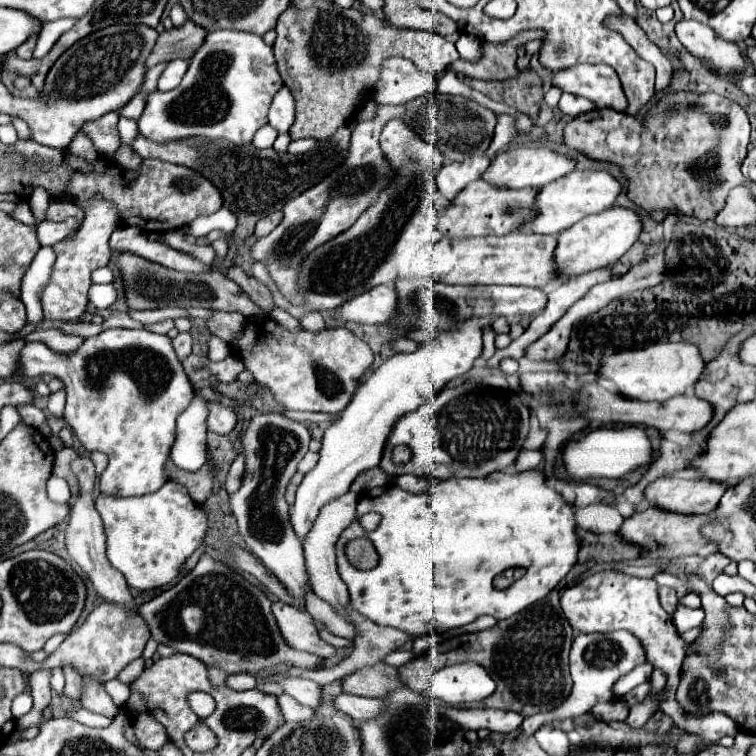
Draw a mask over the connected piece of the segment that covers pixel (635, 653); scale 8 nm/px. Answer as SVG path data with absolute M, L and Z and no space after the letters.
M626 630L606 632L606 634L598 634L598 632L596 634L578 634L570 648L570 674L574 680L572 694L556 710L547 710L544 713L525 718L521 726L523 735L534 734L541 726L550 724L552 720L584 716L598 702L612 702L614 700L612 688L618 682L618 678L628 674L632 668L636 668L642 662L646 662L646 652L644 652L640 640Z

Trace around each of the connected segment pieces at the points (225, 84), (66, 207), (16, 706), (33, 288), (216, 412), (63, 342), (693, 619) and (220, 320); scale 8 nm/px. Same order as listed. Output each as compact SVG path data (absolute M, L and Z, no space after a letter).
M238 30L208 32L202 46L190 60L180 86L170 92L150 92L146 108L138 120L142 136L154 142L174 142L190 136L228 140L246 146L258 128L268 124L272 96L282 88L272 46L256 34Z
M50 200L48 210L46 210L46 220L66 220L70 216L76 216L80 220L84 218L82 210L70 204L70 200Z
M27 693L18 695L12 702L12 713L14 718L20 718L24 714L28 714L32 708L32 696Z
M42 246L24 274L22 288L20 288L20 300L26 306L28 324L38 324L44 318L42 304L40 304L40 292L44 290L44 286L50 280L52 264L54 264L54 250Z
M208 404L208 430L216 434L228 434L236 426L236 414L224 404Z
M60 328L36 330L36 332L28 334L26 340L44 342L48 348L52 348L56 352L62 352L62 354L70 354L70 352L74 352L82 344L82 336L78 336L78 334L66 334Z
M680 608L674 616L674 626L678 628L678 632L686 632L690 628L696 628L702 624L704 620L704 612L702 610L688 610L688 608Z
M214 312L214 316L208 320L208 328L212 334L222 338L226 344L234 340L234 336L246 326L246 318L236 312Z

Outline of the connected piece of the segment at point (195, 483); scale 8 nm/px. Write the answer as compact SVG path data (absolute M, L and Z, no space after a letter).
M168 466L166 476L168 476L168 480L174 480L174 482L180 482L182 486L186 486L188 494L196 502L204 502L208 498L208 492L212 490L212 482L214 482L214 476L208 470L208 466L204 466L202 470L198 470L194 474L188 474L188 472L182 472L182 470L174 470L172 466Z

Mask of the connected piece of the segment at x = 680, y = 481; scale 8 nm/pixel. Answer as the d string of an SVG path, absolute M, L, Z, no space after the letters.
M662 476L646 488L646 498L656 500L658 508L666 508L670 512L706 514L706 512L712 512L718 506L718 502L720 502L722 494L726 492L726 488L728 488L728 484L716 484L714 480L706 480L706 478L684 480L684 478L676 478L676 476Z

